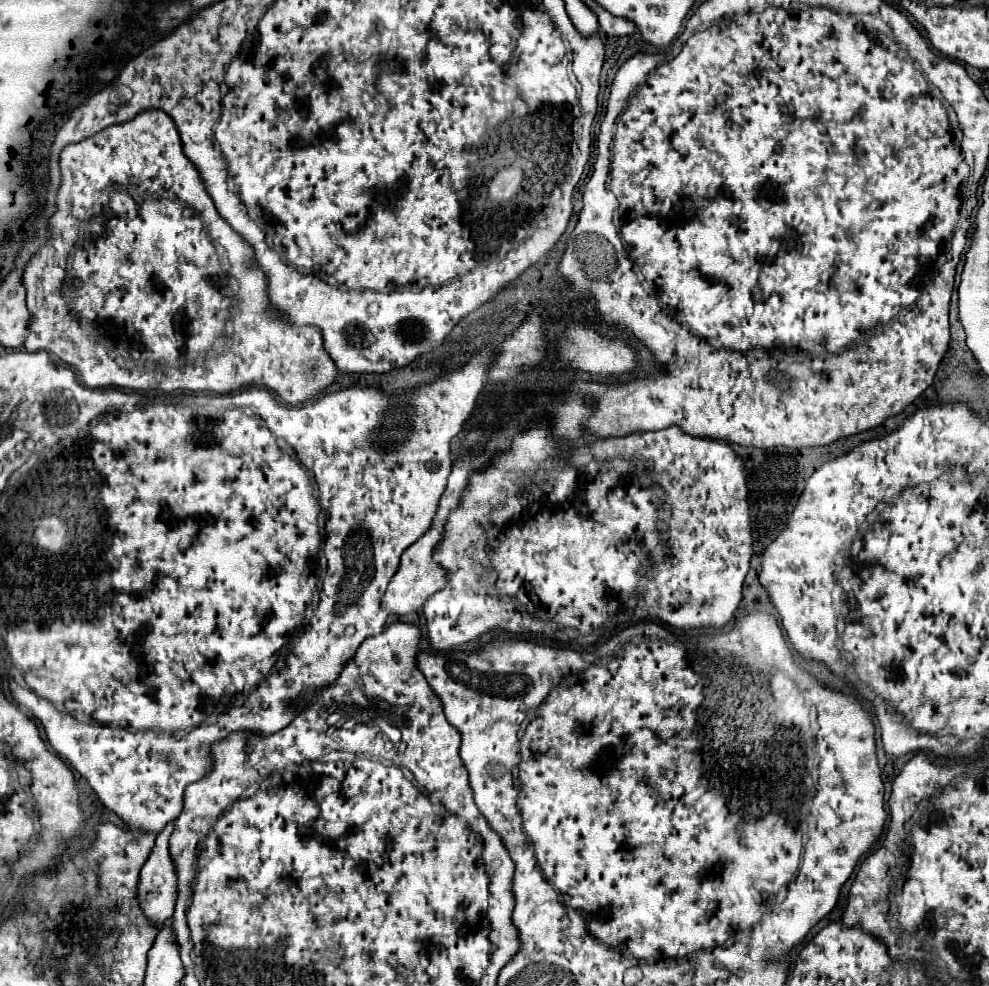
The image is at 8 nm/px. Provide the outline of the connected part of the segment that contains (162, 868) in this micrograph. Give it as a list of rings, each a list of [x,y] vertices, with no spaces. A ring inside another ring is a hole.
[[[172,823],[166,825],[162,833],[156,837],[156,845],[140,871],[138,881],[138,903],[148,921],[158,929],[162,929],[164,921],[174,913],[174,897],[176,897],[176,873],[168,853],[168,837],[172,833]]]

